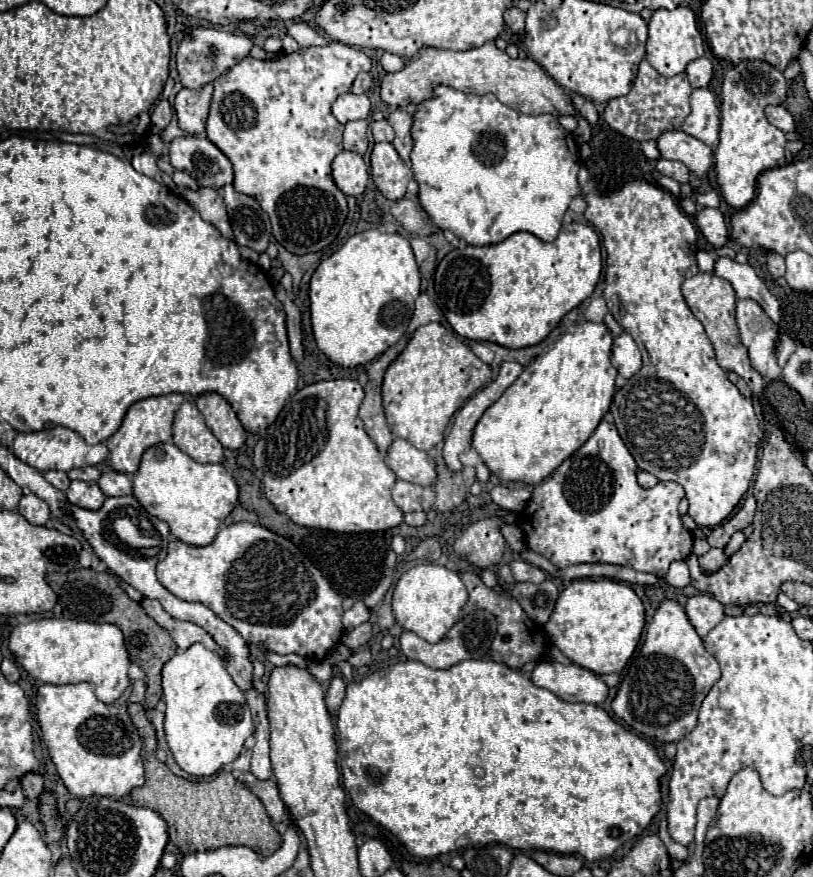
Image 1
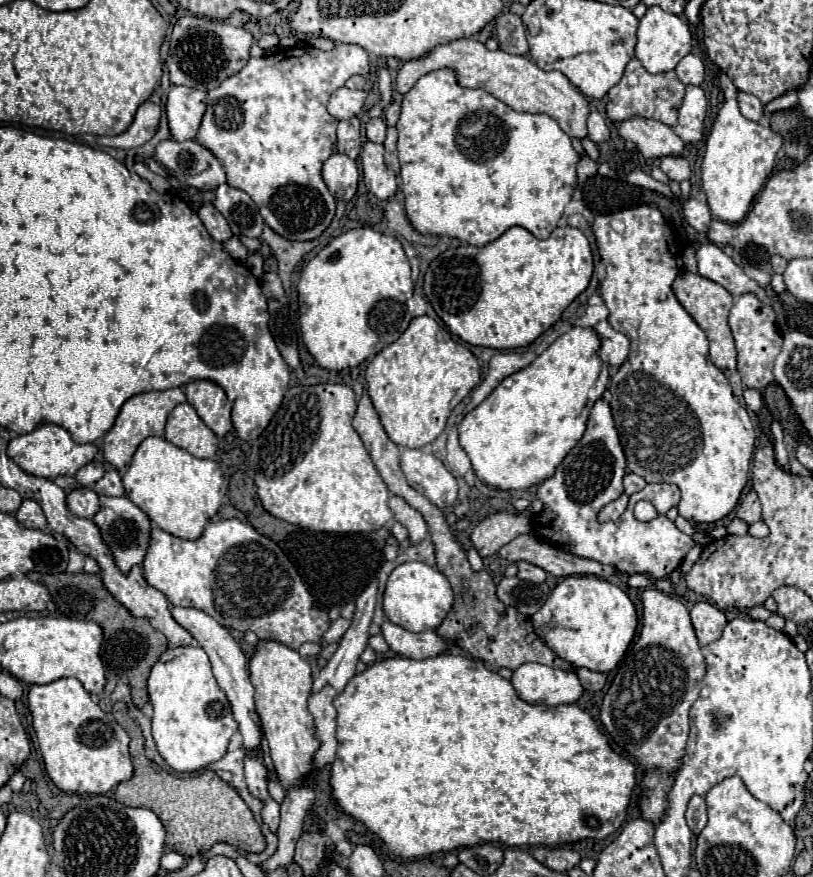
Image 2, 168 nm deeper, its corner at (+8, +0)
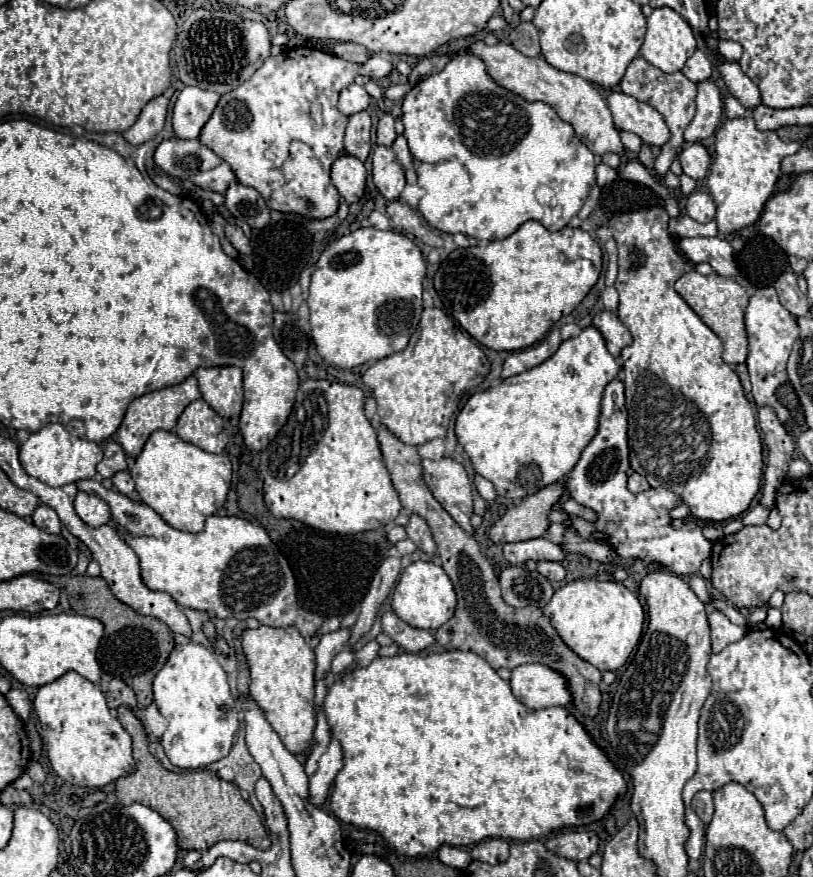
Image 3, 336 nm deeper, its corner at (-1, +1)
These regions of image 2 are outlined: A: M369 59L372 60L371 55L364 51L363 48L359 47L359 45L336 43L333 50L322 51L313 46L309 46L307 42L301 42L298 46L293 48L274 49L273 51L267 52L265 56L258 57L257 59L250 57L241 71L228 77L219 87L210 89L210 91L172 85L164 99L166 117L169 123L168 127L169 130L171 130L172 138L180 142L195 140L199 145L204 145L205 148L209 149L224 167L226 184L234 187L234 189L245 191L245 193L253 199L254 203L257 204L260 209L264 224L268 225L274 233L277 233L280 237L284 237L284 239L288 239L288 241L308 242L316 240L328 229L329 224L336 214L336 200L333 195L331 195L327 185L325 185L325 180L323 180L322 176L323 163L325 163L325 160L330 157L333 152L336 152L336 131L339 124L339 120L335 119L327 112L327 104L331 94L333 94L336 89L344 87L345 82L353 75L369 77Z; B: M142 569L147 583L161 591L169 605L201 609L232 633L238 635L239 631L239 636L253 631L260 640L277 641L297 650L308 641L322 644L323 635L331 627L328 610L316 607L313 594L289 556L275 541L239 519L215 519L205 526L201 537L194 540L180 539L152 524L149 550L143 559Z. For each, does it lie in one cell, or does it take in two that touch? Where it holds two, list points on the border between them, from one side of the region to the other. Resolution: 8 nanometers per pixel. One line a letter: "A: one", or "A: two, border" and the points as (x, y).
A: two, border (206, 91), (205, 110), (194, 139)
B: one

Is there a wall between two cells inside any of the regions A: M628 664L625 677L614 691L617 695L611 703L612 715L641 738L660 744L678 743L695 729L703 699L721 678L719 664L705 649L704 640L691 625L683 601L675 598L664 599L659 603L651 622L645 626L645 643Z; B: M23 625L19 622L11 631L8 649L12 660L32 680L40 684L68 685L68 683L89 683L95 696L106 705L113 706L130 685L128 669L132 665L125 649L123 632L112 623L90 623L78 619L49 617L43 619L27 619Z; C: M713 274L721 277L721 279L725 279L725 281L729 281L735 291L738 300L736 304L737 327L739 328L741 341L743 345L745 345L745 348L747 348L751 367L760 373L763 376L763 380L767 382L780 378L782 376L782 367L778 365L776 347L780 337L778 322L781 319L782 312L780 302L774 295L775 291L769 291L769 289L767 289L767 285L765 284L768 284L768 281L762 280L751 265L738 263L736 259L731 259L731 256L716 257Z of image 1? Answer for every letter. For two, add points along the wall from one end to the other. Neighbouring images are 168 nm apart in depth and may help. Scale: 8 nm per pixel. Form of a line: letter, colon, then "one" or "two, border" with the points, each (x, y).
A: one
B: one
C: two, border (738, 300), (752, 298), (773, 321), (777, 322)

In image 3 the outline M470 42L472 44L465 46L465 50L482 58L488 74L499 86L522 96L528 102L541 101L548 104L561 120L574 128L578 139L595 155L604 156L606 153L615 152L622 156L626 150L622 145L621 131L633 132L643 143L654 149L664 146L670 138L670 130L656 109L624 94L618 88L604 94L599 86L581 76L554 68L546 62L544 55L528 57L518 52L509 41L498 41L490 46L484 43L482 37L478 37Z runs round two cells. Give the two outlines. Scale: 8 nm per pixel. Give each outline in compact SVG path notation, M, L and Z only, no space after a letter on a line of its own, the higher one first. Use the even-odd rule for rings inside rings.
M482 37L470 40L472 44L465 46L469 53L480 56L486 63L488 74L499 86L518 94L528 102L541 101L548 104L558 117L574 128L579 140L590 149L593 154L604 156L615 152L622 156L626 150L622 145L621 131L614 125L614 120L605 100L602 89L581 76L562 72L551 66L544 59L544 55L528 57L518 52L509 41L498 41L494 46L485 44Z
M618 88L605 92L605 100L614 125L620 131L633 132L643 143L657 149L670 138L670 130L662 115L646 102L624 94Z

